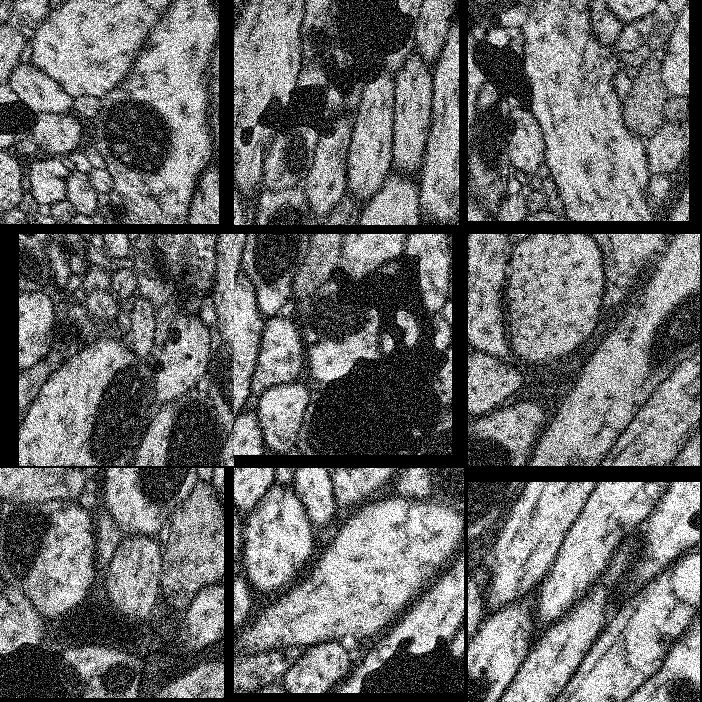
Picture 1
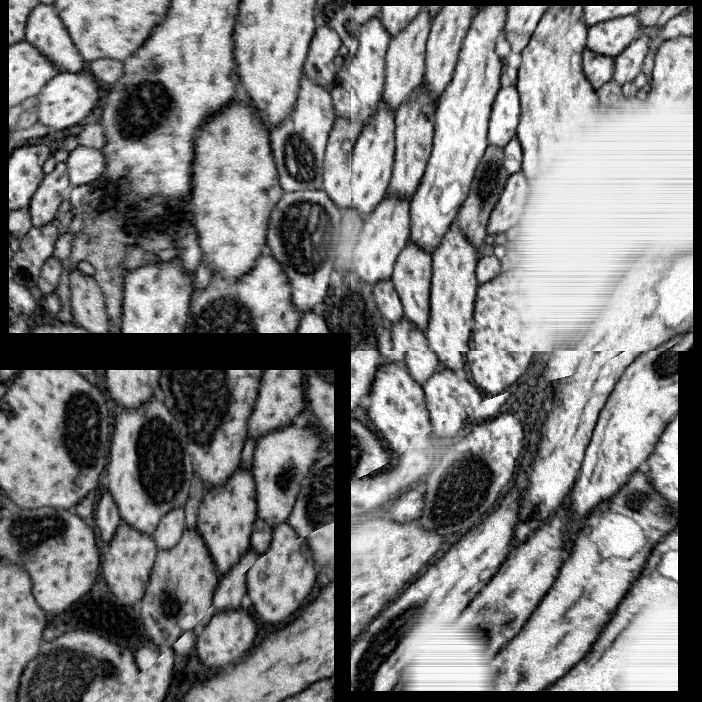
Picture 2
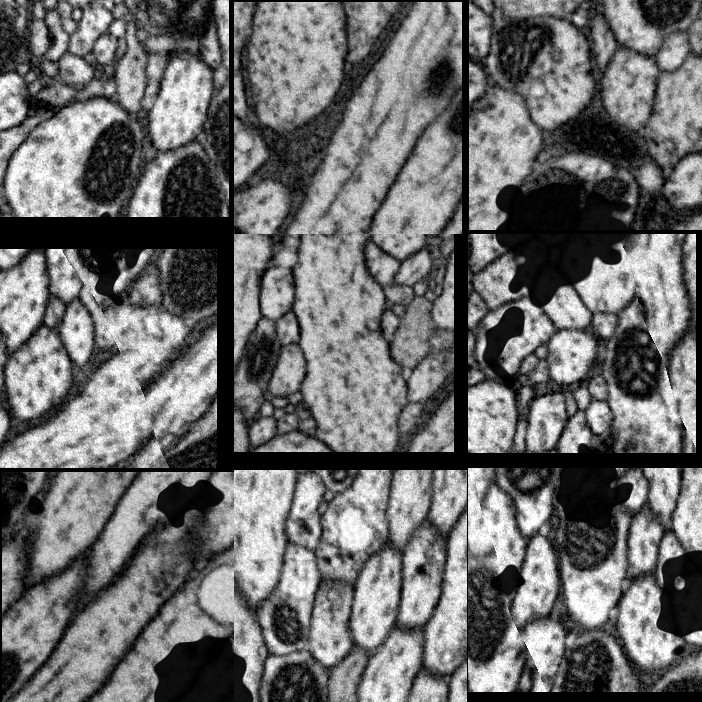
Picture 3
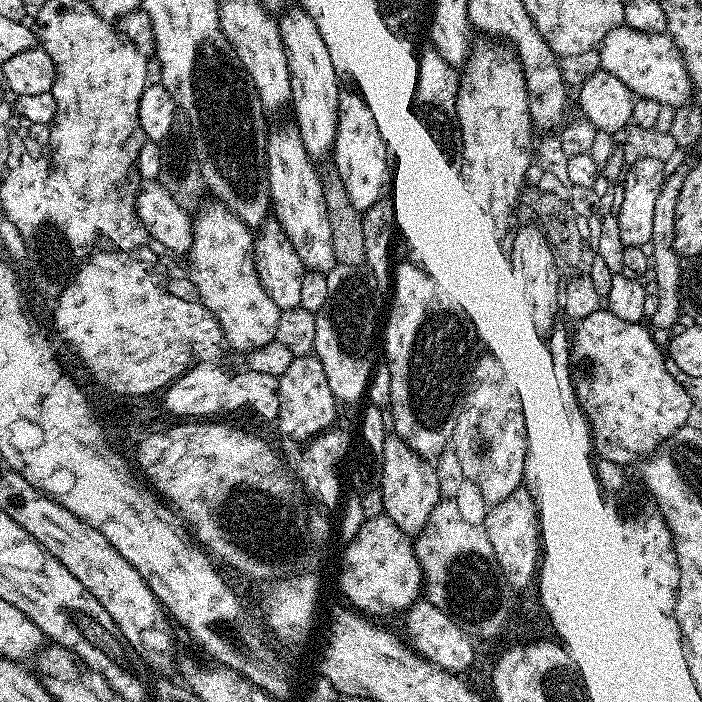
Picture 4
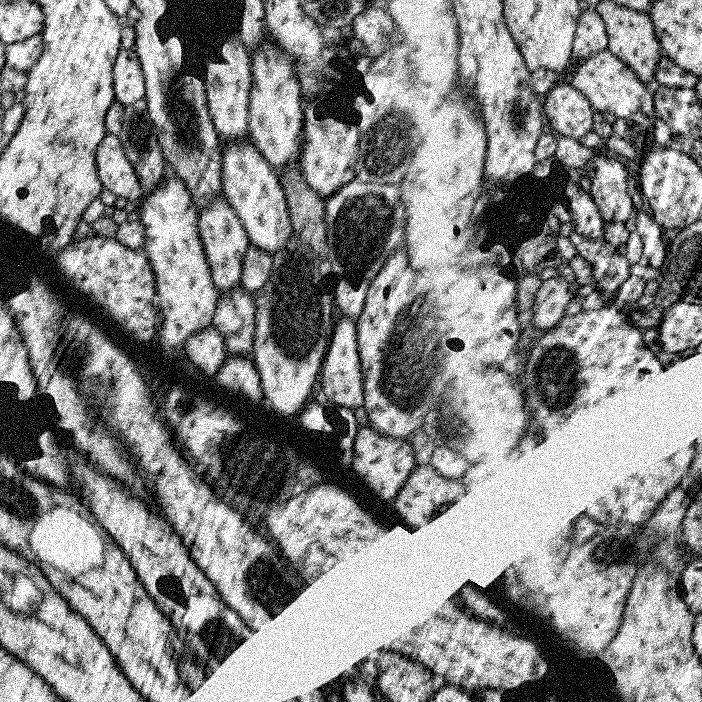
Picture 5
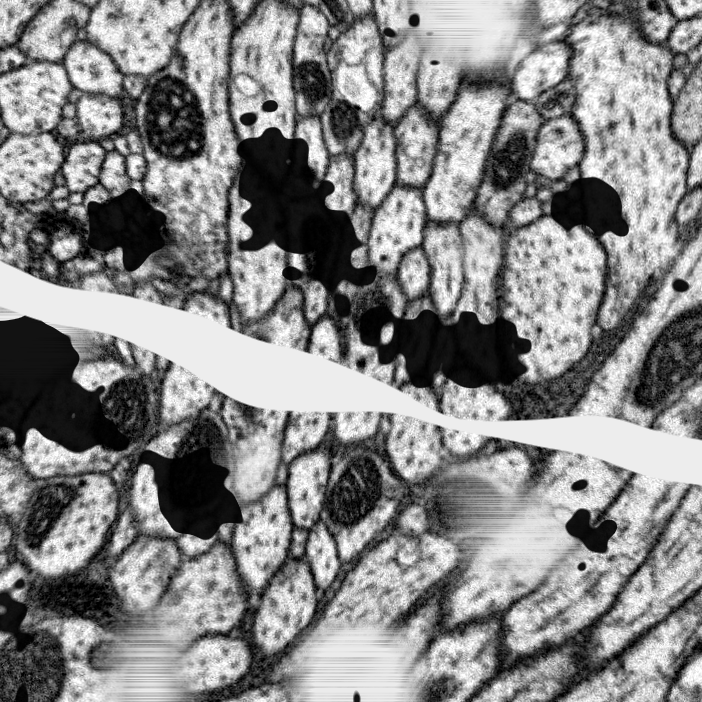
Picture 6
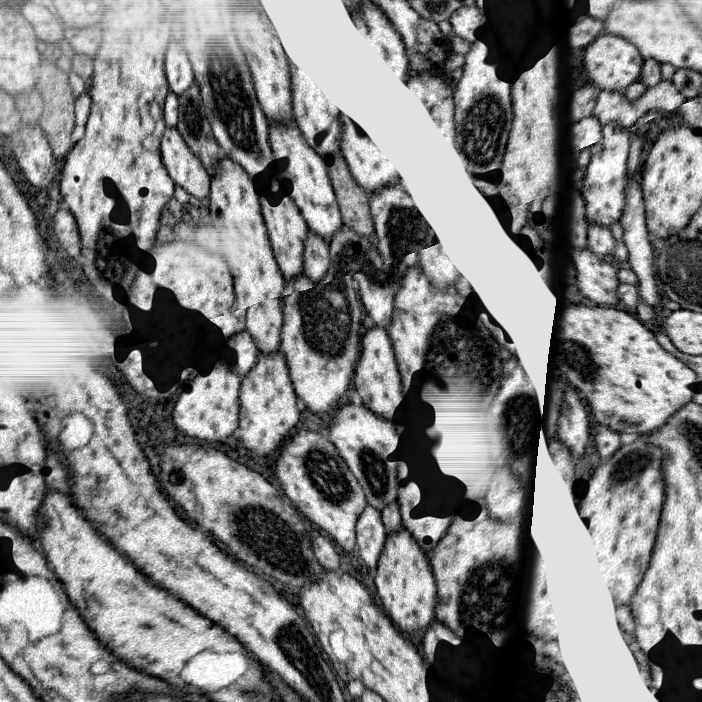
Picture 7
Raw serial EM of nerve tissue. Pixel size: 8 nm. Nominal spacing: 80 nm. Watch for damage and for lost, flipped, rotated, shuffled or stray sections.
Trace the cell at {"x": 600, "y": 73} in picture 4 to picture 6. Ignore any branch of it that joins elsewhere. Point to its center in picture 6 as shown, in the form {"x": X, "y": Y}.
{"x": 99, "y": 116}

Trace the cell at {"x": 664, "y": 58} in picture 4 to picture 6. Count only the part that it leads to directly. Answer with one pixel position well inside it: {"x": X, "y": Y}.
{"x": 28, "y": 98}

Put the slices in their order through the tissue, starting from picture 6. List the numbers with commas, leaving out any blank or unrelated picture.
6, 1, 3, 2, 5, 7, 4

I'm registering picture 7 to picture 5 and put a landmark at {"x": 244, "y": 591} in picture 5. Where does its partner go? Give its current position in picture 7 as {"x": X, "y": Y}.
{"x": 280, "y": 655}

